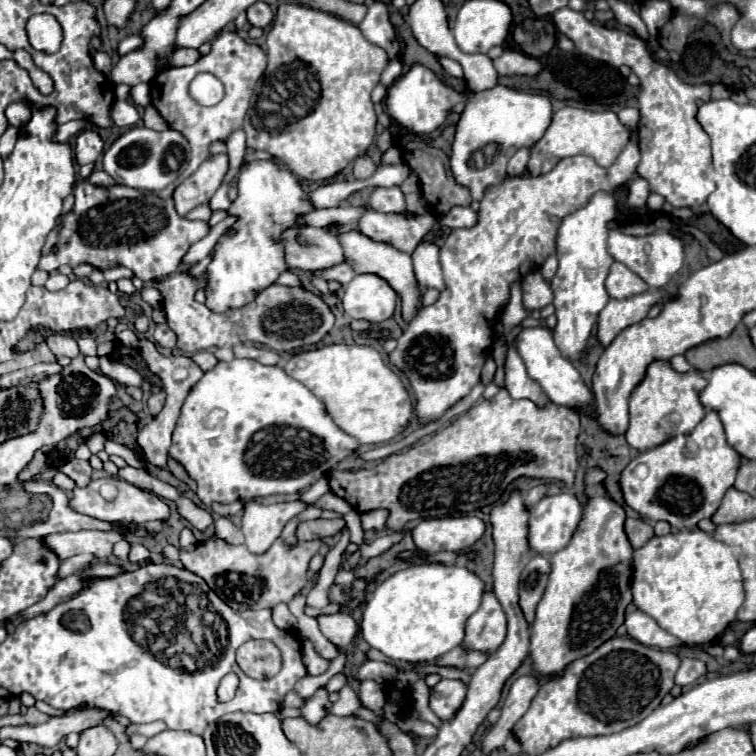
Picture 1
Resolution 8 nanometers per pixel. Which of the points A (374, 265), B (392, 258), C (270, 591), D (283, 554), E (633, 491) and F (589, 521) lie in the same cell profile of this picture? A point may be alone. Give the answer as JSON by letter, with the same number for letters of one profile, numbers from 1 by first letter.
{"A":1,"B":1,"C":2,"D":2,"E":3,"F":4}

